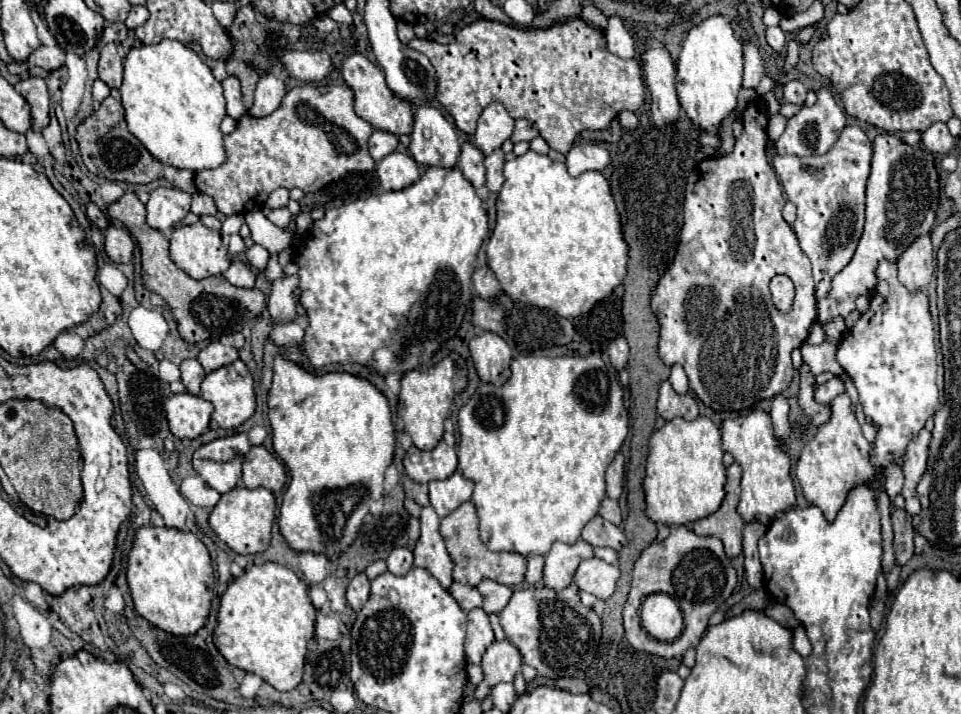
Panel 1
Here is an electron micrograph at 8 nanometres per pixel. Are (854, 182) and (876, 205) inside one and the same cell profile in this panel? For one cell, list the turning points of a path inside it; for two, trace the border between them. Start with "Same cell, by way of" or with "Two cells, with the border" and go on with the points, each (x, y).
Two cells, with the border (837, 275), (839, 271), (843, 270), (843, 267), (846, 267), (851, 262), (864, 231), (866, 186), (870, 175), (873, 154), (871, 137)

